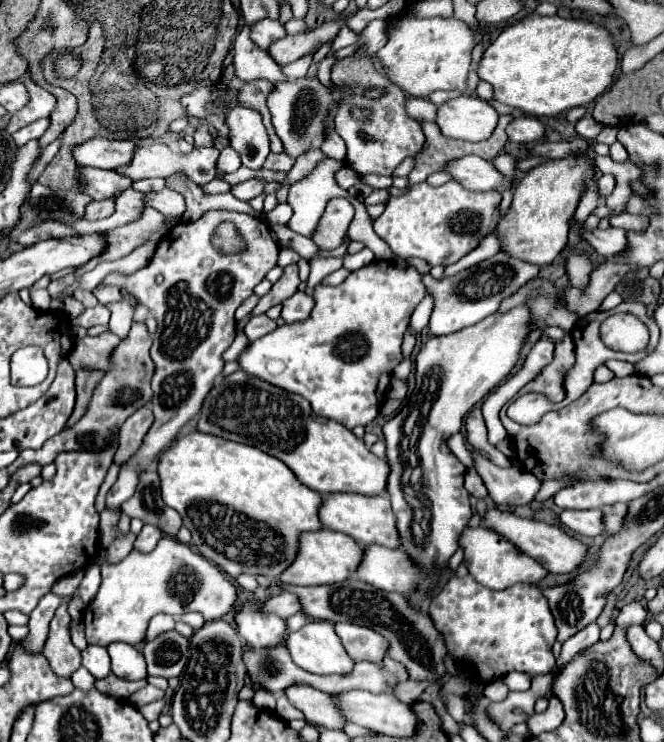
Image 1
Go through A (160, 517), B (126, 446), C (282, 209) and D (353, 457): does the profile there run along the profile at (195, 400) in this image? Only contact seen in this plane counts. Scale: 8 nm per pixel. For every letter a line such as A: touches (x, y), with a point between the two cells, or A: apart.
A: touches (136, 485)
B: touches (144, 436)
C: touches (264, 220)
D: touches (204, 399)

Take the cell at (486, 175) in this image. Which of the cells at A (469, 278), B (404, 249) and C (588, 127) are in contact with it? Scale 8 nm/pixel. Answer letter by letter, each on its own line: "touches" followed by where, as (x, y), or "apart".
A: apart
B: touches (475, 190)
C: apart

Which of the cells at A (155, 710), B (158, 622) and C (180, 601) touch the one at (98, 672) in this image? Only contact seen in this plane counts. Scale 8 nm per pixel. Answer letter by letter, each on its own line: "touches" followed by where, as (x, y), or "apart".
A: apart
B: apart
C: touches (97, 644)

